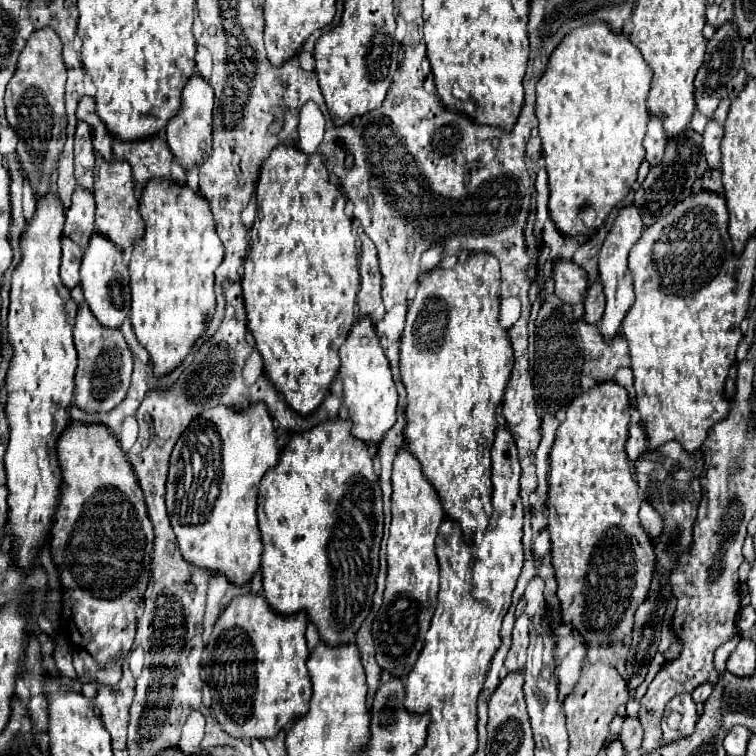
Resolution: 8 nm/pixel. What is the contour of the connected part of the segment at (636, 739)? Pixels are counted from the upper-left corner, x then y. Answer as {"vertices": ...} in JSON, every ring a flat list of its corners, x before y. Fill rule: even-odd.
{"vertices":[[626,718,624,726,622,726,622,732,620,732,620,740,624,744,624,748,630,752,630,750,636,750,642,746,642,724,638,718]]}

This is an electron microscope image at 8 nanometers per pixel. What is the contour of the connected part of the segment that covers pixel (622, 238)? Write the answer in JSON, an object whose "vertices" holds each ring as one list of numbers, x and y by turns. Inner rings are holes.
{"vertices":[[628,204,626,208,620,208,616,222,612,224,602,250,600,250,600,258,598,258,598,270,600,270,600,282,604,286,604,294,606,294,606,310,604,316,600,320,600,330,604,334,604,338,612,338,620,332,620,322,626,316,630,304,634,304,634,290,632,290,632,276,628,270,628,252,632,250,632,246,636,244,636,240,642,236,644,230,644,222,640,218,640,212,634,204]]}

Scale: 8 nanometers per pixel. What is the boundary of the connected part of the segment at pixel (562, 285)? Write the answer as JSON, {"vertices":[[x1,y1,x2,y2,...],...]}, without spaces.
{"vertices":[[560,258,554,262,554,282,556,282,556,296,562,302,570,306,582,306,588,290,586,270,582,270,570,260]]}

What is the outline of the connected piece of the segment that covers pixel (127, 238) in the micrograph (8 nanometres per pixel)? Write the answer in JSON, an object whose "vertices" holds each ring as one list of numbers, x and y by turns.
{"vertices":[[96,154,94,198,96,198,96,230,108,236,122,250,128,250,132,246,132,240,142,236,144,220,138,212,138,198,134,192,132,170,126,160,116,160,116,158,104,160,100,154]]}

